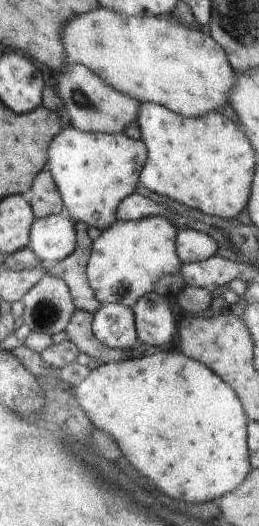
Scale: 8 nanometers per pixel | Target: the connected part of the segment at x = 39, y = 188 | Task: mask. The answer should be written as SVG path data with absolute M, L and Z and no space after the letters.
M47 168L33 177L27 200L36 218L65 213L61 194Z

